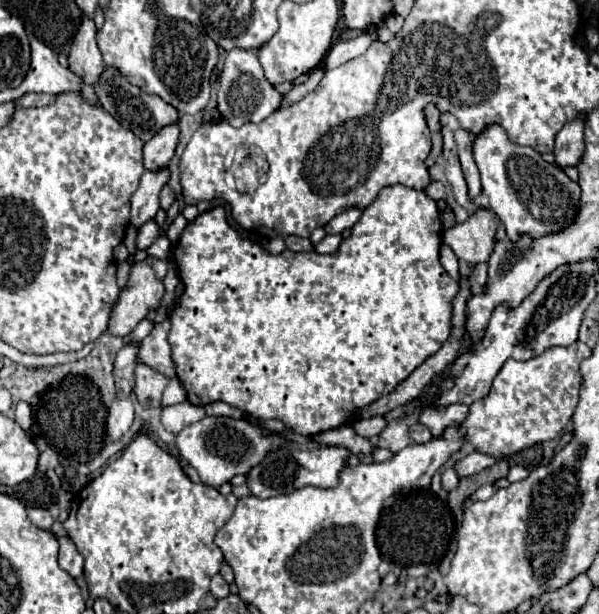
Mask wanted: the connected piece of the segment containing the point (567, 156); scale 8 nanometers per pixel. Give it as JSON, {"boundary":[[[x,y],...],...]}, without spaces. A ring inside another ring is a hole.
{"boundary":[[[575,118],[567,122],[555,138],[555,162],[557,166],[575,166],[583,156],[583,120]]]}

